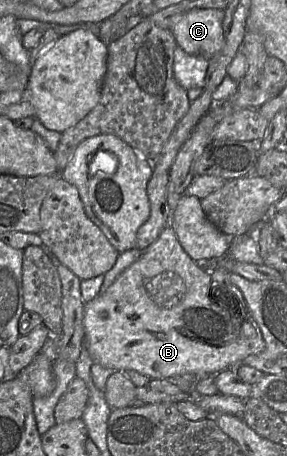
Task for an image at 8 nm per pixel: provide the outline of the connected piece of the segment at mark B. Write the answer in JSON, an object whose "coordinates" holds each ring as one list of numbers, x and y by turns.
{"coordinates":[[174,216,172,224,133,264,105,291,84,304,85,347,94,363,116,371,135,370,151,379,171,379,184,374,204,377,233,369,248,356,265,349,263,335,249,307,237,317,231,316,228,293,217,288,210,270,199,266,186,253,173,230,173,222]]}

